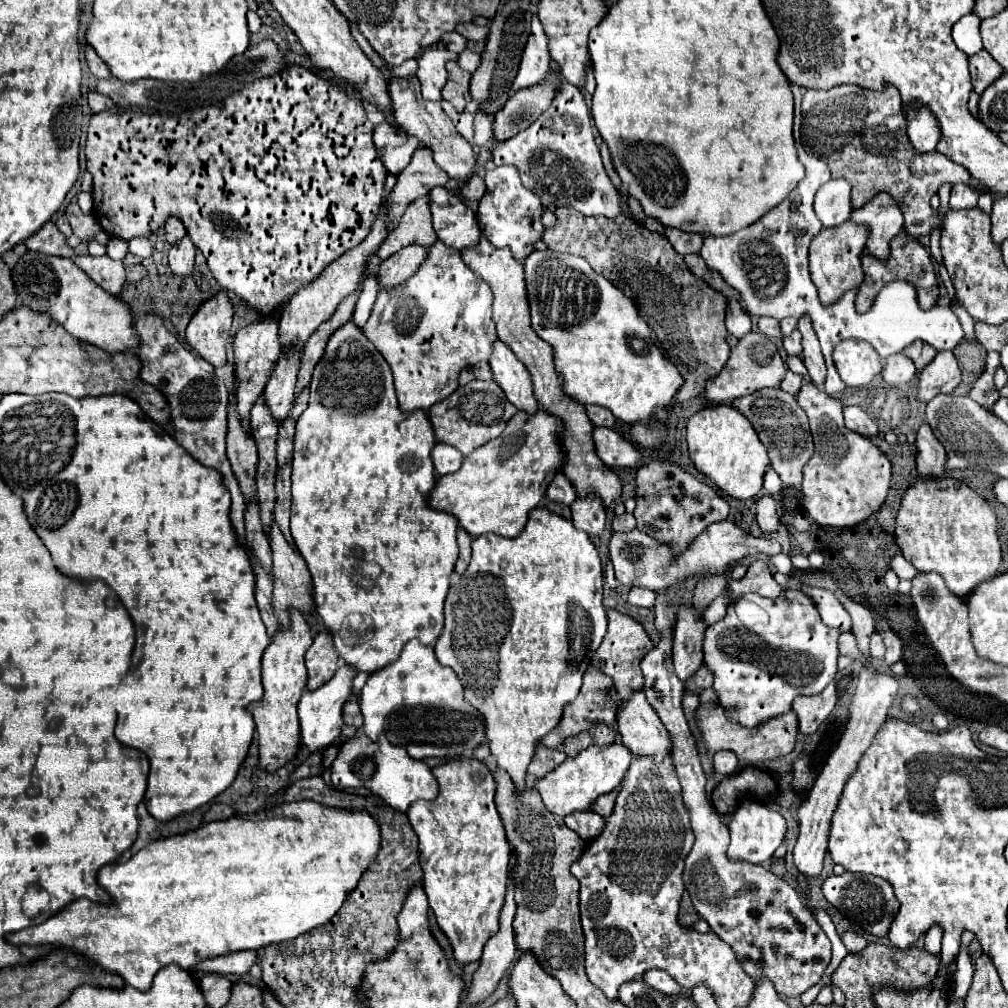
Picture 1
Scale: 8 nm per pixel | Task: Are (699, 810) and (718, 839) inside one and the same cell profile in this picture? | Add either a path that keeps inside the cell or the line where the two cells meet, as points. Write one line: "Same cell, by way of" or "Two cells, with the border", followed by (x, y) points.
Same cell, by way of (711, 824)

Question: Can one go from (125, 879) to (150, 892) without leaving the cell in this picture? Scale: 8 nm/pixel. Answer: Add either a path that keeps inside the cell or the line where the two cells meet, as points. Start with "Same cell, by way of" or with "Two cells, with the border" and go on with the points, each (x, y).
Same cell, by way of (132, 877)

